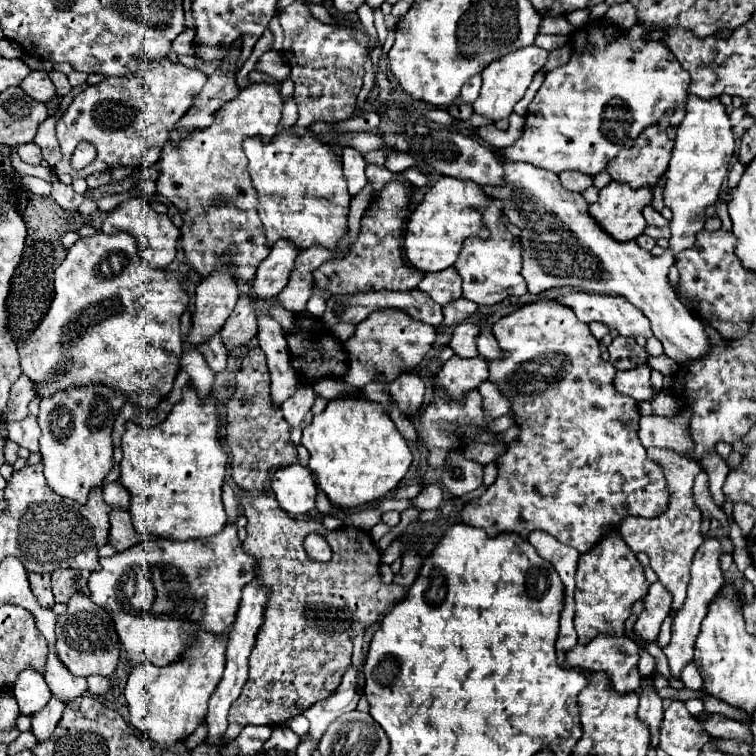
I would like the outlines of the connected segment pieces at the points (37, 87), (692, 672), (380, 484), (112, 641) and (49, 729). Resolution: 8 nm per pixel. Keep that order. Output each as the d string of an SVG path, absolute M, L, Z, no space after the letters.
M42 70L30 72L30 74L22 80L20 88L22 88L30 98L34 98L34 100L38 100L38 102L48 102L50 98L56 96L56 90L54 90L54 84L52 84L50 78L48 78L48 72L42 72Z
M694 662L690 664L690 666L686 666L684 668L684 672L682 672L682 682L686 684L686 688L700 688L702 686L702 678L700 678L700 674L698 674L698 670L696 670L696 666L694 666Z
M362 394L332 400L328 408L320 416L314 416L312 424L304 428L302 444L310 452L310 460L306 468L316 476L316 484L328 496L330 504L340 510L360 508L364 504L384 498L392 488L398 486L398 482L404 478L412 462L412 452L406 440L402 438L402 434L396 430L390 416L384 412L380 404L368 402Z
M84 592L72 594L66 606L68 610L56 616L56 654L60 662L74 676L100 675L110 678L116 673L116 664L120 660L120 646L110 614L104 608L96 606Z
M52 698L42 712L34 714L34 718L32 718L32 734L36 736L38 742L44 742L46 738L52 736L58 720L62 718L64 706L66 706L64 702L54 702L54 698Z

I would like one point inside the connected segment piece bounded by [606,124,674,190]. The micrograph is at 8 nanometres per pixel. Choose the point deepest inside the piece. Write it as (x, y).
(644, 164)

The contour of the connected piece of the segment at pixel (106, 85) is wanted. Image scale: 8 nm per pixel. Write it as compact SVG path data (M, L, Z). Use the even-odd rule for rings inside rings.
M156 58L156 66L142 62L132 78L104 78L100 84L86 86L86 90L72 100L66 114L56 122L56 138L60 142L62 158L54 172L88 178L94 172L112 170L116 166L154 166L160 160L170 126L186 114L190 102L202 90L206 80L206 74L196 68L186 68L170 58ZM80 142L94 144L98 154L84 170L70 170L70 154Z

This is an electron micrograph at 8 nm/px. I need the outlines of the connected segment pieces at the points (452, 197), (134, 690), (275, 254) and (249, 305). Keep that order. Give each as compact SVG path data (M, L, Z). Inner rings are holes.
M438 178L438 182L426 192L424 200L412 212L404 232L404 256L406 262L422 272L440 272L450 268L456 258L462 242L470 234L486 236L486 228L482 226L482 214L472 206L484 206L488 196L474 182L462 182L456 178Z
M200 632L186 648L182 662L174 662L166 668L158 668L148 662L134 666L128 676L124 696L128 702L130 722L136 729L164 746L172 746L194 734L196 728L204 722L208 700L222 680L222 670L226 664L226 642L226 636L206 636L206 632Z
M276 242L268 258L258 266L250 296L254 300L276 298L288 284L296 256L298 254L294 254L294 246L290 246L290 242Z
M242 296L234 308L234 314L228 318L226 326L220 330L222 342L228 352L234 348L246 346L256 334L258 334L258 324L256 324L256 302L248 296Z

